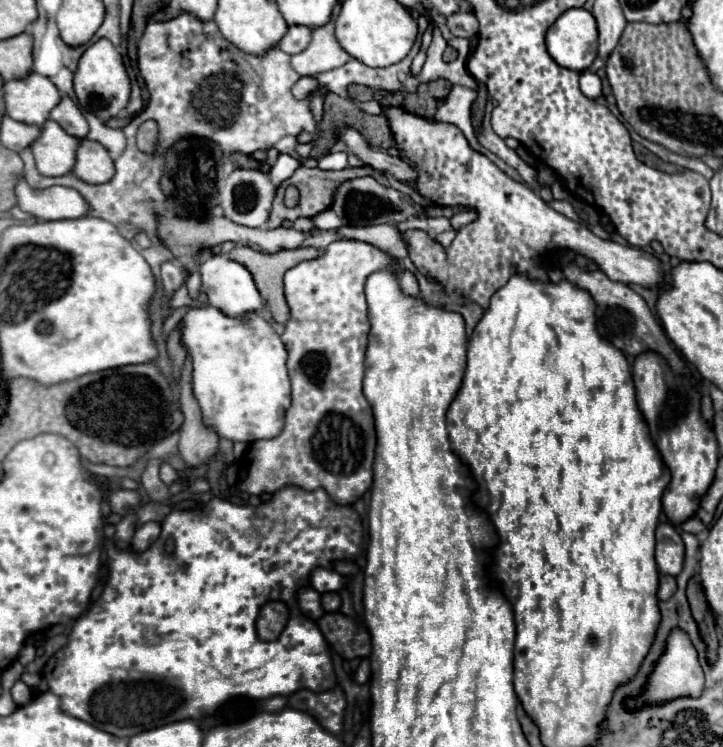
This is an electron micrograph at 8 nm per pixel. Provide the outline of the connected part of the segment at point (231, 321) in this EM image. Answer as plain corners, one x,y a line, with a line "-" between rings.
206,304
188,308
178,328
192,358
192,390
200,404
204,426
220,438
246,444
278,436
284,428
284,414
290,408
290,378
284,344
272,326
256,312
230,318

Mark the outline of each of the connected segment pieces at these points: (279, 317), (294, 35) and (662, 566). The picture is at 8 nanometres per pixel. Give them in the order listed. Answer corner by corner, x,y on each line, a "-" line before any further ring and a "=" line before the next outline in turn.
238,244
238,246
234,246
234,248
228,252
228,256
230,256
232,260
244,264
244,266
250,270
250,274
254,276
254,282
256,282
260,294
262,294
262,298
266,300
268,310
272,312
272,318
274,318
276,322
284,324
284,322
290,318
290,308
288,308
288,304
286,304
286,298
284,298
284,292
282,292
282,278
284,278
284,274
286,274
290,268
294,268
296,264
300,264
300,262
304,262
304,260
314,260
314,258
318,258
318,250
316,250
316,248
294,248
294,250
280,250
280,252
276,252
276,254
264,254
264,252
252,250
250,246
=
290,26
284,38
278,42
278,48
286,54
298,54
308,46
312,30
308,26
=
672,524
656,528
656,564
660,574
678,576
684,564
684,542

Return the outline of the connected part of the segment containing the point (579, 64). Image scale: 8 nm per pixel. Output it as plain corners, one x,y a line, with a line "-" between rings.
570,8
548,28
546,46
556,64
584,72
598,56
594,16
584,8

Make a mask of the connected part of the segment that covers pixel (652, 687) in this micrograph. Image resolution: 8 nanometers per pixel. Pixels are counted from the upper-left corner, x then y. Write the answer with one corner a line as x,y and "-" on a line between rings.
672,632
672,636
666,640
666,652
658,660
644,696
640,696
636,704
628,704
628,708
638,708
644,704
662,704
664,700
672,700
676,696
698,696
702,686
704,686
704,674
698,664
694,646
690,644
688,636
684,636
684,632

